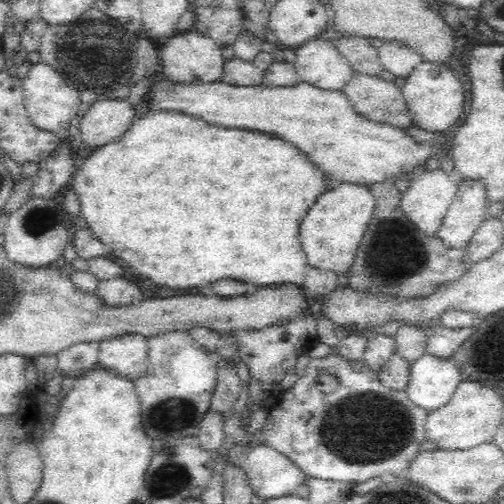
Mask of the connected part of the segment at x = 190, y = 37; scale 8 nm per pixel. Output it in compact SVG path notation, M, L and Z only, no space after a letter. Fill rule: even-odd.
M195 30L176 33L158 48L158 57L162 62L162 78L178 86L214 85L221 81L226 60L222 58L220 48L206 36Z

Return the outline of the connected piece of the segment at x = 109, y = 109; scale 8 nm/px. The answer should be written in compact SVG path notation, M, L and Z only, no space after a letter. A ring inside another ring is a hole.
M126 95L102 99L89 106L80 124L81 138L90 146L112 142L128 130L136 105Z

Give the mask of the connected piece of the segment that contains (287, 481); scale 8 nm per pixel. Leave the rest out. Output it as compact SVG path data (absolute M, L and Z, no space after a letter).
M260 442L250 447L242 469L255 494L262 499L302 491L305 472L268 443Z

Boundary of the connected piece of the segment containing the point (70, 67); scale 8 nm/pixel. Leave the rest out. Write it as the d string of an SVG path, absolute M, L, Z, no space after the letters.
M98 7L89 8L82 16L62 26L47 26L40 39L37 53L38 62L50 66L66 82L81 90L85 97L84 90L88 92L104 92L104 90L116 90L130 78L132 68L136 66L136 50L138 48L139 36L137 33L126 30L121 24L106 16Z

